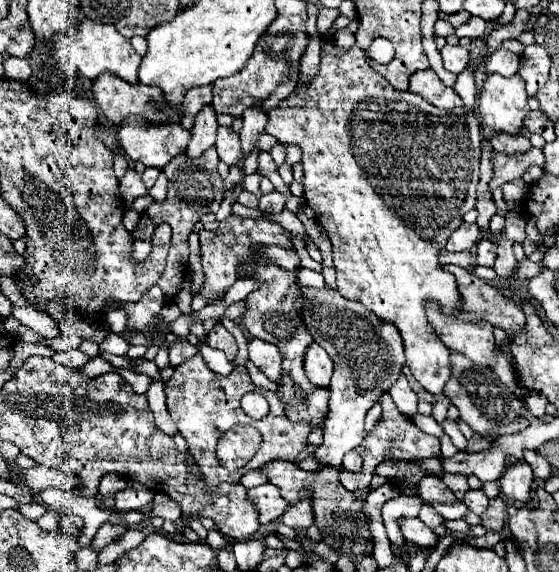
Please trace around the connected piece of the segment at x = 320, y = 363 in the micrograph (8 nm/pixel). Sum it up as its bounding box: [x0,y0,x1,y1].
[305,343,333,387]

